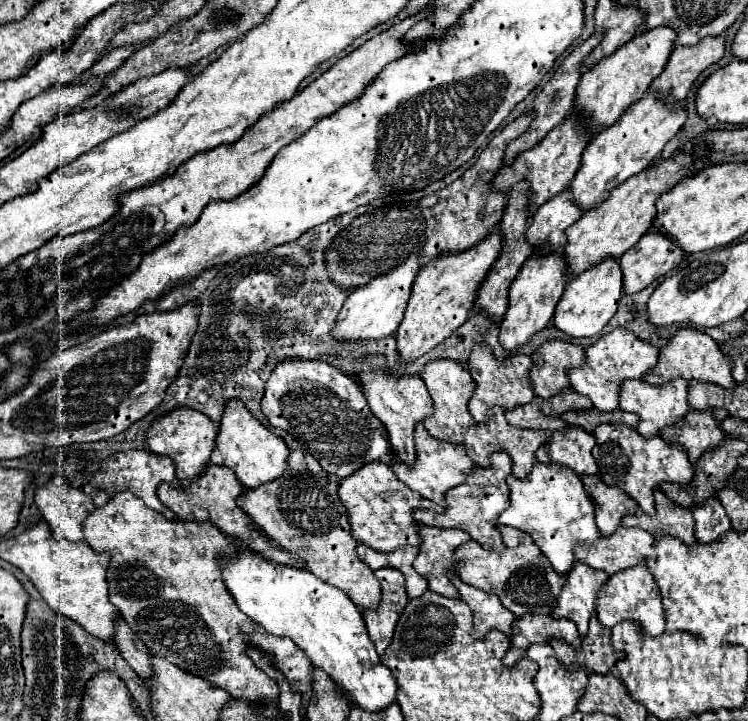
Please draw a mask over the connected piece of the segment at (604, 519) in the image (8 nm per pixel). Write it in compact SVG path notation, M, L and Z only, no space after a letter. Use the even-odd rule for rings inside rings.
M583 477L583 483L589 483L589 493L595 503L595 521L603 537L613 535L625 515L635 515L637 503L621 493L619 487L609 487L599 477Z

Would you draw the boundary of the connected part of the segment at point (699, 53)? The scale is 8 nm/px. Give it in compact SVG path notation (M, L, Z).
M723 35L705 37L701 43L697 43L697 47L675 47L663 73L653 79L649 91L673 101L683 101L699 73L705 71L709 65L717 63L723 53Z

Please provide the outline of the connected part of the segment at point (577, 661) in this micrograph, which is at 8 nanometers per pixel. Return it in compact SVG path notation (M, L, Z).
M593 615L589 621L589 633L581 641L579 649L573 649L565 643L553 641L551 645L561 665L569 669L583 667L587 673L611 673L617 665L617 659L623 659L621 653L611 647L611 631L601 627L597 617Z

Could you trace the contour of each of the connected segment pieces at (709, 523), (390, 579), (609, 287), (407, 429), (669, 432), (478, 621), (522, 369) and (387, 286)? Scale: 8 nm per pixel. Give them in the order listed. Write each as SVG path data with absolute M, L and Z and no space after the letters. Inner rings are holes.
M707 499L705 505L693 507L695 517L695 535L699 543L719 541L727 531L731 531L731 521L719 503L719 499Z
M383 567L375 571L375 577L381 583L383 599L377 611L363 611L363 619L367 623L369 637L375 643L377 653L381 657L393 639L397 619L401 617L401 611L405 609L409 597L405 593L405 579L401 571Z
M605 259L597 267L591 267L589 271L573 277L565 291L561 301L555 307L553 315L553 325L563 331L565 335L573 339L583 339L583 337L593 337L599 335L601 329L609 323L609 319L617 311L617 303L621 297L621 269L617 259Z
M375 355L375 357L367 357L365 363L363 363L363 373L359 377L361 381L361 387L363 387L363 393L369 401L369 407L373 411L373 415L385 425L387 429L387 435L389 435L389 443L393 447L393 451L397 453L397 457L413 467L413 461L415 461L415 439L413 439L413 433L415 433L415 425L419 421L425 421L429 415L433 415L433 401L427 393L427 387L425 383L419 379L419 377L393 377L393 375L385 375L383 373L383 363L385 361L381 355Z
M723 409L689 411L689 415L687 415L683 421L679 421L677 425L673 425L673 427L665 427L665 429L661 431L661 437L663 437L665 441L669 441L669 443L677 443L677 445L681 445L681 447L687 451L689 461L695 465L697 459L699 459L705 451L711 451L713 447L719 447L721 441L725 439L725 433L721 431L719 425L723 423L723 419L725 419L727 415L729 415L729 413L723 411Z
M453 575L451 581L457 587L457 591L461 595L461 601L465 601L473 611L473 619L475 619L473 637L475 639L485 639L485 635L493 629L505 633L507 637L513 635L515 615L501 605L497 595L479 591L475 587L469 587L467 583L463 583L459 579L459 575Z
M485 345L473 347L471 359L469 359L469 373L477 385L477 389L469 401L469 413L473 415L473 419L477 423L483 423L489 407L495 407L495 405L503 407L505 411L513 411L515 407L521 407L521 405L527 405L529 401L533 401L533 397L537 397L537 395L535 395L531 379L529 379L531 367L533 367L531 357L515 355L515 357L509 357L505 361L497 361L491 355L489 347L485 347Z
M413 253L413 255L409 255L409 259L405 263L401 263L393 271L389 271L387 275L381 275L381 277L373 279L371 283L367 283L365 287L355 289L347 297L347 301L341 309L341 315L337 315L337 323L333 325L333 331L331 331L333 339L345 341L345 343L355 343L355 341L379 341L379 339L391 337L403 319L403 311L405 311L405 305L409 299L411 285L419 271L419 265L421 265L421 261L419 261L417 253Z

